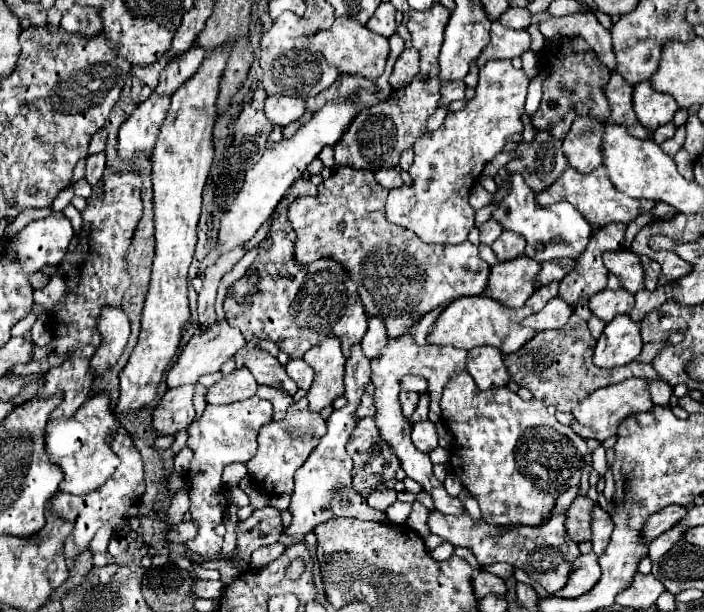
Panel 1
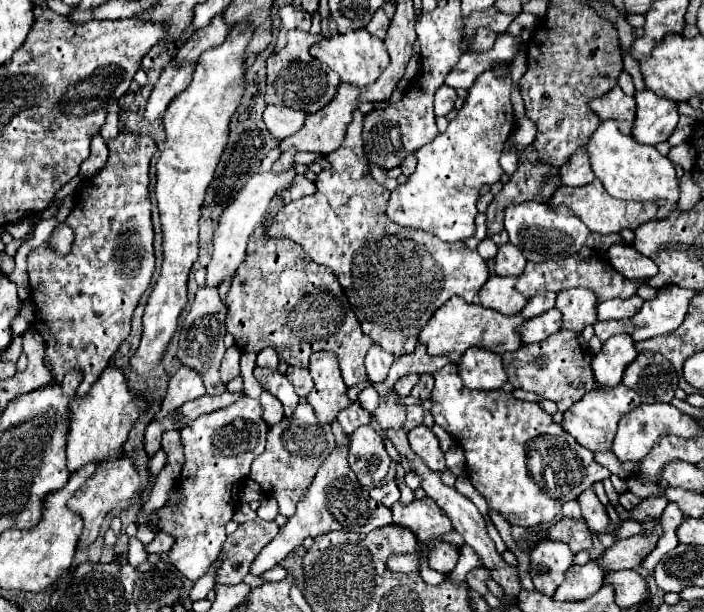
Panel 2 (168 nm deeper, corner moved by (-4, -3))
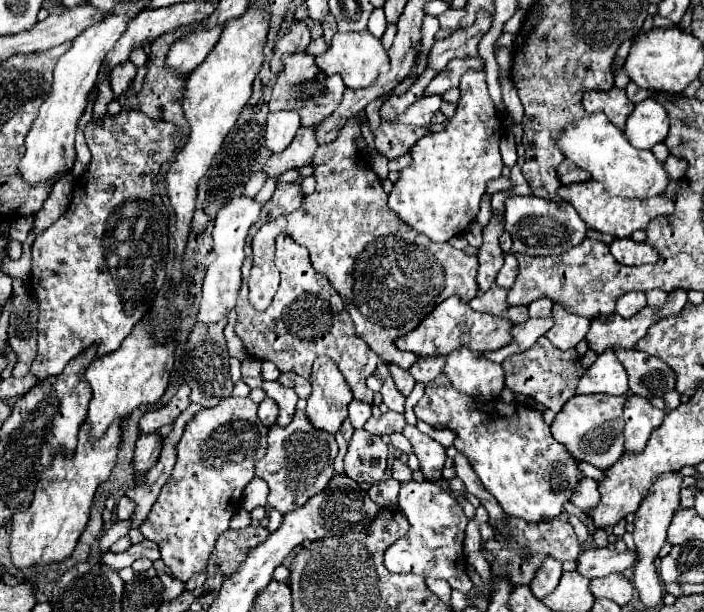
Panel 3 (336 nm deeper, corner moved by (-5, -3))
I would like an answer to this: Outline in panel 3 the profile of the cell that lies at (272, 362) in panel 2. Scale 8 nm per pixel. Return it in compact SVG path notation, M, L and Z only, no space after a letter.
M247 357L243 363L241 363L241 375L243 377L259 377L259 367L261 367L261 361L255 359L255 357Z

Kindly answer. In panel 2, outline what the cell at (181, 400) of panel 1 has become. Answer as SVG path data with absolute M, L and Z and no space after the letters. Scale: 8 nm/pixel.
M178 411L162 417L162 419L154 419L148 427L146 427L146 433L144 433L144 449L148 453L148 457L152 457L158 449L160 449L160 437L164 431L170 431L170 429L176 429L180 425L180 417L178 417Z

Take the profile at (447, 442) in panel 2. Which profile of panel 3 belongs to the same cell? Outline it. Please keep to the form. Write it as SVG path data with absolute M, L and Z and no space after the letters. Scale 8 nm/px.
M417 421L416 427L426 435L429 435L435 441L441 443L445 448L453 445L456 438L454 431L450 429L437 430L423 421Z

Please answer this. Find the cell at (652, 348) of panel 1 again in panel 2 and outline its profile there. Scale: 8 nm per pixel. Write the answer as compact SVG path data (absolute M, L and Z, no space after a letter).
M644 351L626 367L622 383L632 387L642 403L670 403L678 387L678 375L660 353Z

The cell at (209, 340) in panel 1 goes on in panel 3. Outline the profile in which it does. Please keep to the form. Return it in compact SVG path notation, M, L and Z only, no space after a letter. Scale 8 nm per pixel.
M181 385L179 391L175 393L175 397L173 397L165 407L155 409L155 411L151 411L151 413L145 413L145 415L141 417L141 421L139 421L139 433L141 433L141 435L157 433L159 427L173 423L173 421L191 405L189 393L191 393L191 389L189 389L187 385Z

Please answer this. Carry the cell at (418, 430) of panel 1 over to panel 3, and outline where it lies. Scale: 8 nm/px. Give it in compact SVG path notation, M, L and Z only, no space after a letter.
M405 425L403 435L411 441L413 453L419 459L419 465L421 465L425 479L429 479L429 481L443 479L441 471L443 471L443 463L445 463L445 457L447 457L445 447L441 443L433 441L429 435L421 433L417 427L411 427L411 425Z

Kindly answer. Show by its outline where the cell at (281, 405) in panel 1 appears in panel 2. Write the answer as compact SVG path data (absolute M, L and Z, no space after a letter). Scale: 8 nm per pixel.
M262 391L260 403L262 403L262 407L264 407L264 421L266 421L268 425L276 425L276 423L282 421L282 417L284 417L284 407L280 405L280 401L276 401L276 397L272 397L272 393Z

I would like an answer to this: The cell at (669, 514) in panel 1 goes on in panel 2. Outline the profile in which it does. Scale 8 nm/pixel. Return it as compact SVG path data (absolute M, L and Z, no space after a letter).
M660 519L654 521L652 531L640 531L634 537L620 539L612 547L608 547L598 563L604 571L620 571L620 569L636 569L640 567L642 559L656 547L658 539L662 537L662 523Z

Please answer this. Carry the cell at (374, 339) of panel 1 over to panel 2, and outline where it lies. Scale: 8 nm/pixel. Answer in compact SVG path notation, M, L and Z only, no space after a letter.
M372 345L366 355L366 373L372 383L382 383L388 375L390 365L394 363L394 355L386 353L380 345Z

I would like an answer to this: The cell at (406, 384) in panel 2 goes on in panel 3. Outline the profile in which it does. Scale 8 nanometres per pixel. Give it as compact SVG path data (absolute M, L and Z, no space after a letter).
M391 365L389 367L389 373L391 373L391 377L393 377L393 381L395 381L395 385L397 385L397 389L405 395L405 397L409 397L409 393L413 391L413 385L415 385L415 379L407 373L407 371L403 371L403 369L399 369L397 365Z

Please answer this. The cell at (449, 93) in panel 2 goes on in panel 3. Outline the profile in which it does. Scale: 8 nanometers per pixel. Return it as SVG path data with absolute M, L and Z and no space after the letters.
M439 95L423 97L423 99L415 101L413 105L409 105L409 109L405 109L405 113L397 115L395 121L405 123L405 125L425 125L431 121L435 111L441 109L441 103L443 103L443 97L439 97Z

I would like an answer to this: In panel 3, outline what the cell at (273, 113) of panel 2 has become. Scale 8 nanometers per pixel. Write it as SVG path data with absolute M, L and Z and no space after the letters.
M277 111L267 115L265 127L265 147L271 153L281 153L289 147L299 129L299 113Z

